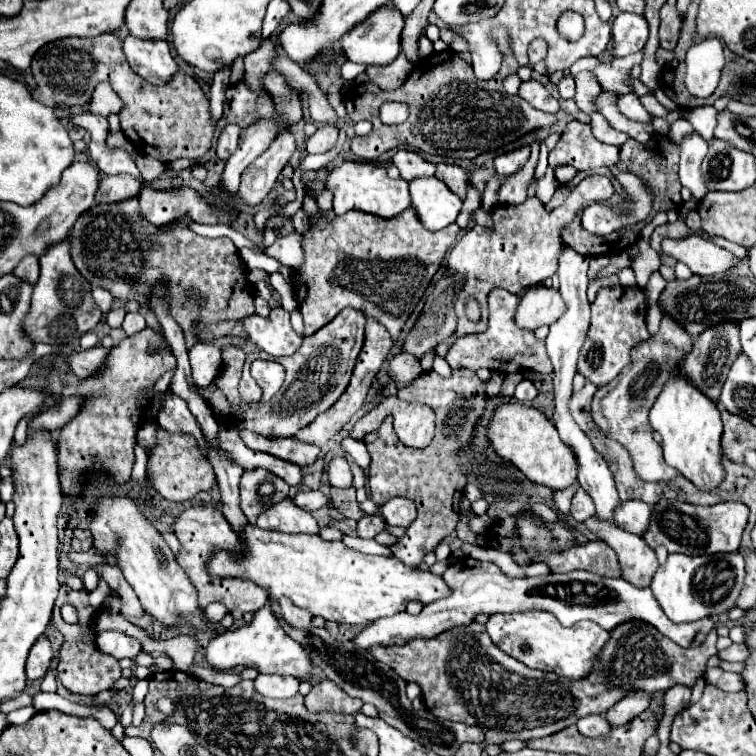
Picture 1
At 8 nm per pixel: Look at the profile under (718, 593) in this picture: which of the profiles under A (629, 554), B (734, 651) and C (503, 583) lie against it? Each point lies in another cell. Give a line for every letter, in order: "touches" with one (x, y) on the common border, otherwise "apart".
A: touches (652, 575)
B: apart
C: touches (667, 615)

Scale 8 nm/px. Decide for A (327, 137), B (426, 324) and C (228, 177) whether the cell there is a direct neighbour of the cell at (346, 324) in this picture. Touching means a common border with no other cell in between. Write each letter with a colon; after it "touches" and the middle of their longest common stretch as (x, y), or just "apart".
A: apart
B: apart
C: apart

